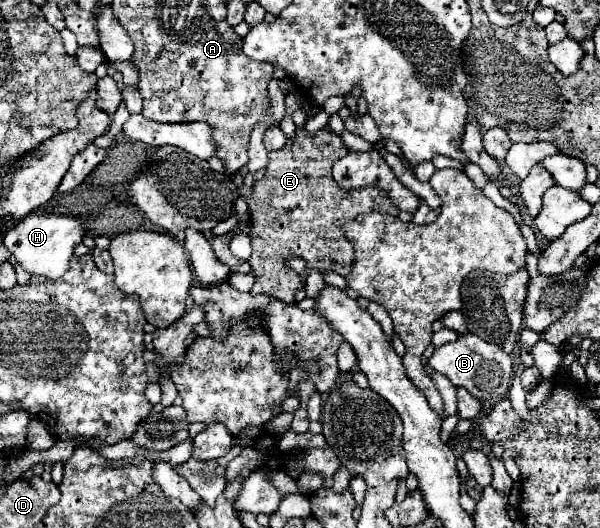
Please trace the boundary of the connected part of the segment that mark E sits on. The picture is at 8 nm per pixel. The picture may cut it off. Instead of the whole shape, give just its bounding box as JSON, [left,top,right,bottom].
[240,129,398,303]

